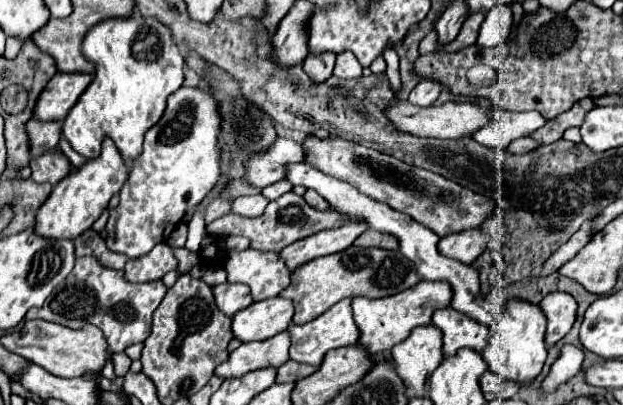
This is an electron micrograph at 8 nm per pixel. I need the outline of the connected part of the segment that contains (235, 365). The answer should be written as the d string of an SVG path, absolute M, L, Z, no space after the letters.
M283 331L269 341L253 341L243 343L239 349L235 349L225 363L221 363L215 373L223 379L241 377L249 371L261 369L261 367L281 367L285 361L289 361L289 331Z

